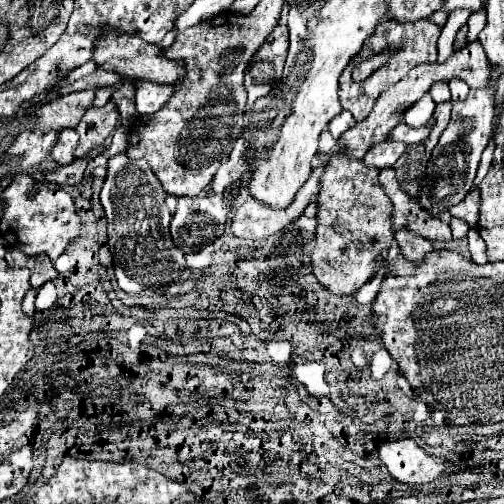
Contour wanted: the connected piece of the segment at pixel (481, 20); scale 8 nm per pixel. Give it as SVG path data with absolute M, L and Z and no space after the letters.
M485 9L475 11L475 13L469 17L467 25L469 25L469 41L475 41L477 35L479 35L479 31L487 25L487 13L485 13Z

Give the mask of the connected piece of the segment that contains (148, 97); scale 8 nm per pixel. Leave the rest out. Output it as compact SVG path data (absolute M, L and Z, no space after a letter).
M141 79L133 81L135 85L135 107L141 115L153 115L157 109L161 109L169 97L173 95L173 87L161 87L157 83L145 83Z

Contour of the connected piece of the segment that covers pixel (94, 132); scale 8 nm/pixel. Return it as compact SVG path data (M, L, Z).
M113 101L105 107L89 107L75 127L79 133L79 145L75 149L75 157L85 157L91 149L105 143L105 139L115 131L119 119L119 111Z

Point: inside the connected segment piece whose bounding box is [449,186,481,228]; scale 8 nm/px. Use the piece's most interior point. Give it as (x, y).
(468, 210)

